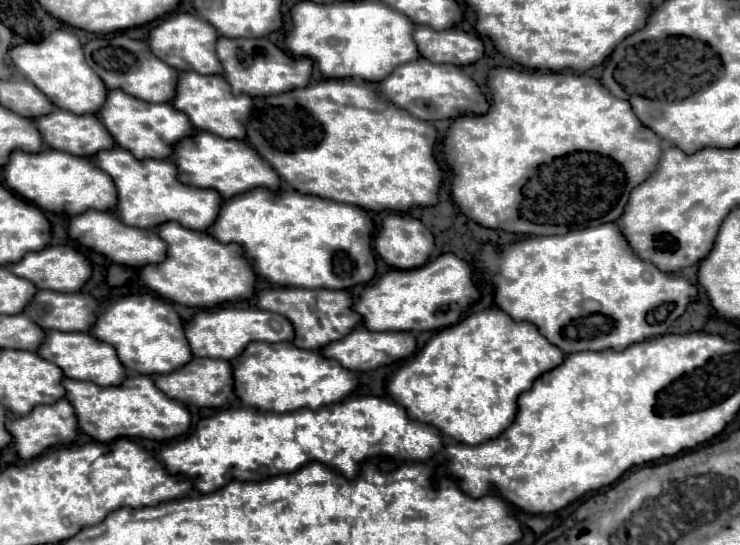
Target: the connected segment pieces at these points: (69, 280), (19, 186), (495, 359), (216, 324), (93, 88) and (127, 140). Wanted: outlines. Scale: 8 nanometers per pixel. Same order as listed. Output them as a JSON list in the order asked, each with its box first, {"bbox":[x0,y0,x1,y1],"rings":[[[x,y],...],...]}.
[{"bbox":[10,246,92,292],"rings":[[[48,246],[38,252],[28,252],[20,262],[10,264],[10,270],[16,276],[30,280],[36,288],[56,290],[56,292],[78,292],[82,288],[82,284],[92,274],[88,260],[78,250],[74,250],[70,246]]]},{"bbox":[4,148,114,216],"rings":[[[44,148],[36,154],[14,150],[4,166],[4,180],[12,192],[48,212],[74,216],[74,212],[86,212],[90,208],[114,208],[114,184],[110,184],[110,176],[102,176],[98,168],[90,168],[90,160],[86,158],[52,148]]]},{"bbox":[386,308,564,446],"rings":[[[488,308],[462,318],[450,328],[436,332],[428,344],[418,350],[418,354],[412,354],[412,358],[404,360],[402,366],[390,376],[386,382],[386,392],[396,404],[406,408],[412,420],[432,424],[442,436],[450,436],[456,442],[478,446],[482,442],[498,438],[512,424],[518,394],[528,390],[536,376],[548,372],[562,360],[564,354],[560,348],[554,348],[534,324],[514,322],[500,308]]]},{"bbox":[186,308,294,360],"rings":[[[218,308],[218,310],[200,310],[194,314],[194,318],[186,324],[186,340],[190,344],[190,350],[198,358],[220,358],[220,360],[234,360],[248,342],[290,342],[294,338],[292,326],[284,316],[278,316],[274,312],[248,308]]]},{"bbox":[8,30,106,114],"rings":[[[54,30],[38,42],[16,44],[8,50],[8,56],[16,72],[44,92],[56,108],[66,108],[78,114],[94,114],[94,108],[98,108],[98,104],[102,104],[102,96],[106,96],[106,86],[86,64],[78,38],[68,30]]]},{"bbox":[98,90,194,160],"rings":[[[110,90],[106,96],[106,104],[98,110],[98,118],[104,122],[106,130],[112,134],[114,142],[120,148],[126,148],[128,152],[134,152],[138,160],[142,158],[170,158],[172,146],[194,134],[194,128],[190,128],[190,120],[182,116],[182,112],[174,112],[170,108],[170,102],[166,104],[150,104],[144,100],[138,100],[122,90]]]}]

